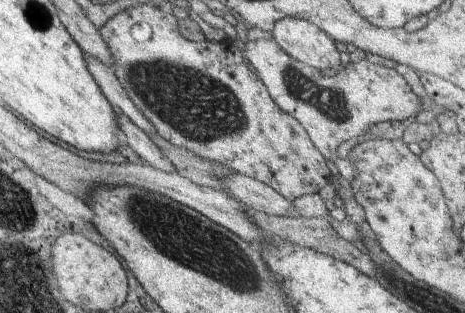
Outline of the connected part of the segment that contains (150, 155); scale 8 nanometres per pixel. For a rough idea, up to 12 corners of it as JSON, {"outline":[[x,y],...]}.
{"outline":[[116,111],[128,145],[152,167],[174,172],[172,162],[127,115]]}

